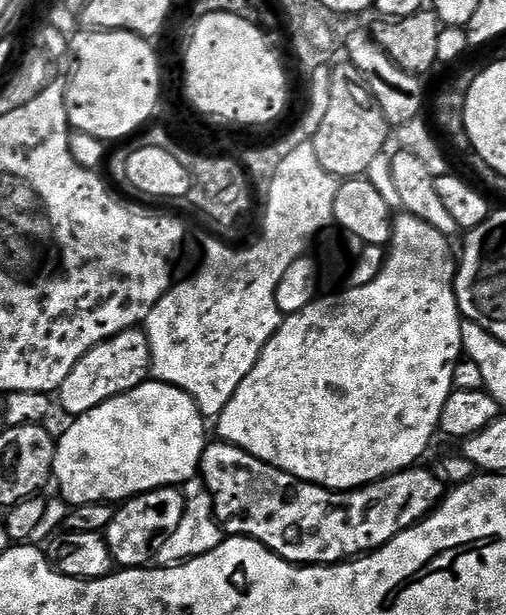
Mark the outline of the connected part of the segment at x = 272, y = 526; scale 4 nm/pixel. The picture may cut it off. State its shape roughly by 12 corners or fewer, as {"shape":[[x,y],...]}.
{"shape":[[222,441],[199,475],[228,536],[296,565],[373,552],[439,506],[423,465],[330,491]]}

